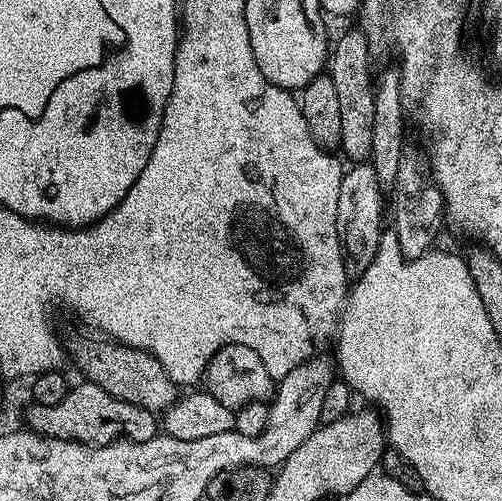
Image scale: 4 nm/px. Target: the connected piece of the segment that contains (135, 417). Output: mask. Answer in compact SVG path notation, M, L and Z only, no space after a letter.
M91 383L73 384L62 403L54 407L29 404L27 428L43 437L57 437L67 441L77 441L83 445L105 445L111 441L145 441L158 436L158 417L141 405L126 403L110 395L102 387Z

